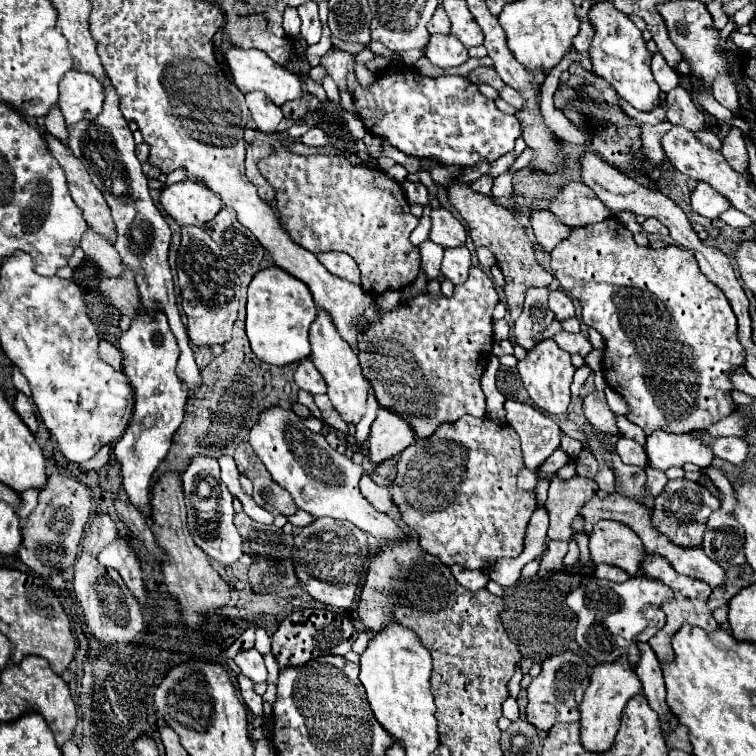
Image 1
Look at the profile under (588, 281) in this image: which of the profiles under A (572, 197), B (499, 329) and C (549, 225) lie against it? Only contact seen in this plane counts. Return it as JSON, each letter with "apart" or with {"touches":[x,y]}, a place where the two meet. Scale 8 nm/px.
{"A":{"touches":[593,223]},"B":"apart","C":{"touches":[560,241]}}

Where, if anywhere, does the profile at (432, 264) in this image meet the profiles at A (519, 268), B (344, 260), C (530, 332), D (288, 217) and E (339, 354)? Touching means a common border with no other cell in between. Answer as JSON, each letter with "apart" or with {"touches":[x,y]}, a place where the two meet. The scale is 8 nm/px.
{"A":"apart","B":"apart","C":"apart","D":{"touches":[420,257]},"E":"apart"}

